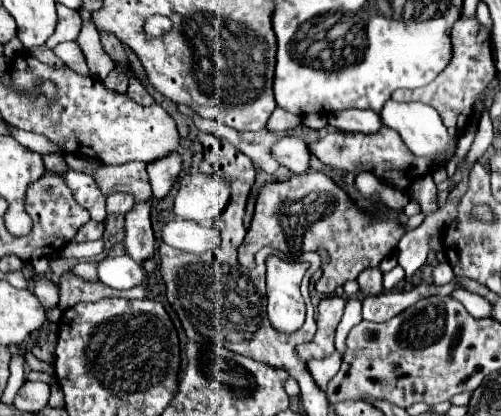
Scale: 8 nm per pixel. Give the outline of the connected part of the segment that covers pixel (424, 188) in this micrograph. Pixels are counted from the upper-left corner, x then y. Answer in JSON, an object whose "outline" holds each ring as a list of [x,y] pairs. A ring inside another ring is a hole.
{"outline":[[[426,174],[426,176],[422,176],[422,178],[416,178],[416,180],[410,184],[408,194],[414,196],[414,198],[420,202],[422,212],[424,212],[426,216],[438,208],[438,206],[434,204],[436,184],[430,180],[430,174]]]}

